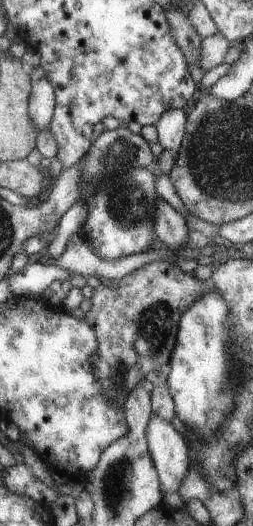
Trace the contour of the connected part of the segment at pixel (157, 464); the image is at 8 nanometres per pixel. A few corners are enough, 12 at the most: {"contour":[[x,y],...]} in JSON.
{"contour":[[152,413],[145,436],[160,504],[179,510],[177,487],[190,468],[188,443]]}

